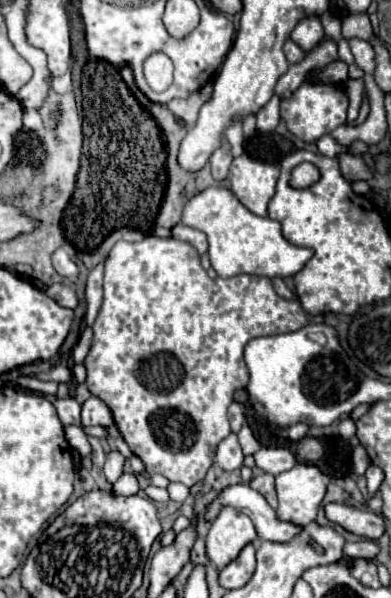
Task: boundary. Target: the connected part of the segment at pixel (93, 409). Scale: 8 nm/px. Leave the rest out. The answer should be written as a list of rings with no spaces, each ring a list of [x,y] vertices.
[[[90,397],[84,405],[82,405],[82,425],[104,425],[110,427],[112,421],[112,413],[110,409],[96,397]]]

